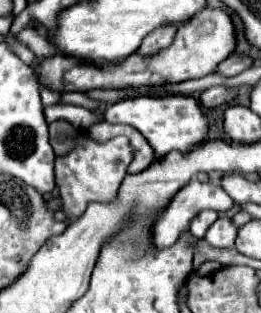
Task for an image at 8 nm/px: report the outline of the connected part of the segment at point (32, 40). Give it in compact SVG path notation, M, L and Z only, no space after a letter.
M25 28L25 30L21 30L21 32L17 34L17 38L29 46L36 58L60 54L58 50L51 46L51 43L45 36L41 36L41 34L39 34L37 30L33 30L33 28Z

